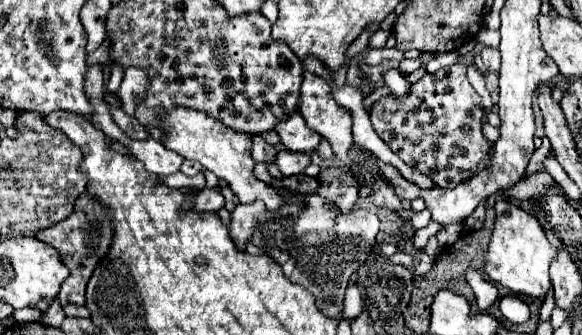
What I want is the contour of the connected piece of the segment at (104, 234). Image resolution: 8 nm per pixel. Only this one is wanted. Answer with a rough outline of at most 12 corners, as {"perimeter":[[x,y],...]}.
{"perimeter":[[83,192],[69,218],[35,232],[69,276],[61,306],[85,304],[87,280],[109,252],[113,218]]}

